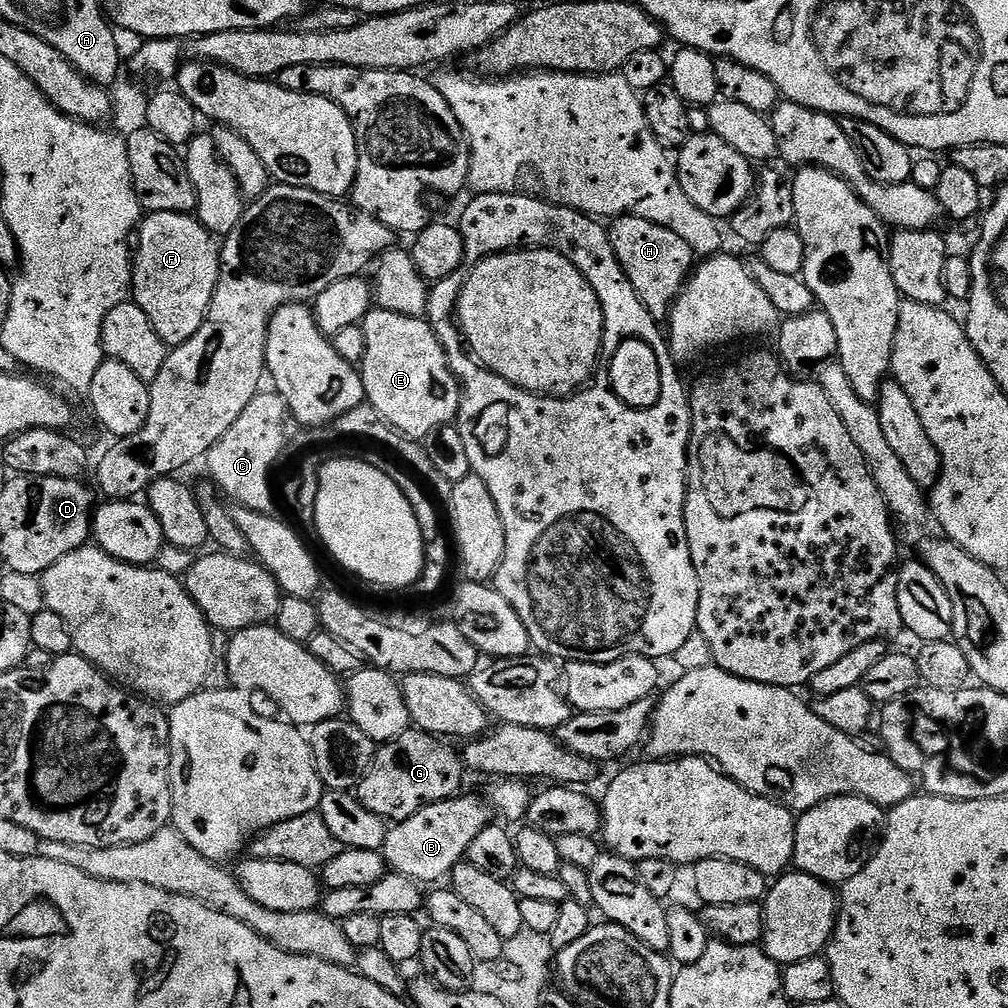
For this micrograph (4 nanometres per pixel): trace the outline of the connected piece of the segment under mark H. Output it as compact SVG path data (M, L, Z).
M630 215L615 217L608 228L608 237L626 278L630 278L646 310L650 310L657 322L667 321L677 296L688 283L694 268L694 253L690 246L678 238L674 230L666 230L646 218Z

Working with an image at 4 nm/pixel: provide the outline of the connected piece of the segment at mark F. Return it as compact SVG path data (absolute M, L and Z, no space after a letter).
M149 212L141 219L134 240L130 296L142 314L150 318L150 326L154 326L158 338L162 338L169 349L194 338L202 322L208 319L208 307L220 277L220 250L217 237L207 232L195 215L186 212Z

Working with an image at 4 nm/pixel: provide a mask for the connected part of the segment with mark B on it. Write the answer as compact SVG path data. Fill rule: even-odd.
M457 794L450 800L427 804L422 810L418 810L410 818L393 823L388 830L388 837L383 846L384 861L388 863L391 871L397 872L419 882L421 885L429 886L435 880L440 880L449 875L457 864L461 863L468 855L470 842L478 838L483 828L493 823L494 812L487 799L479 800L476 796L464 796Z

